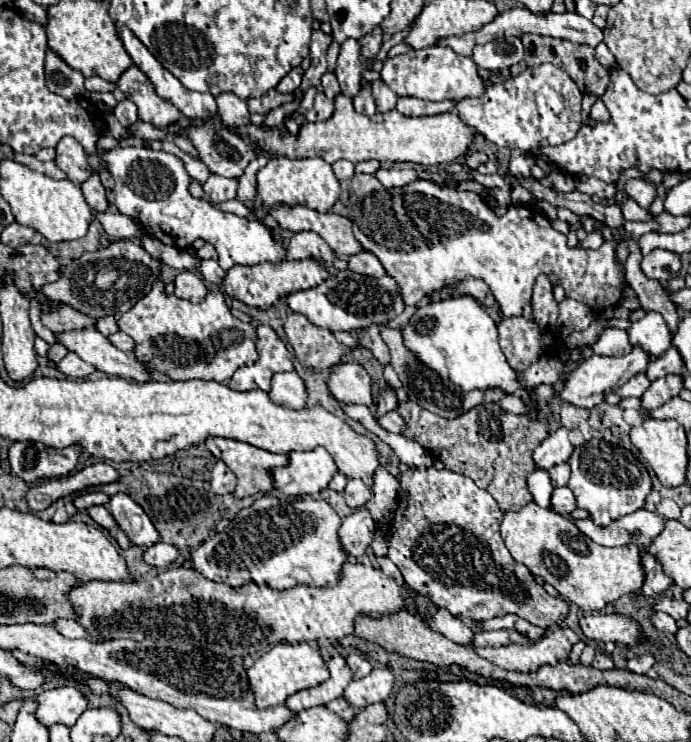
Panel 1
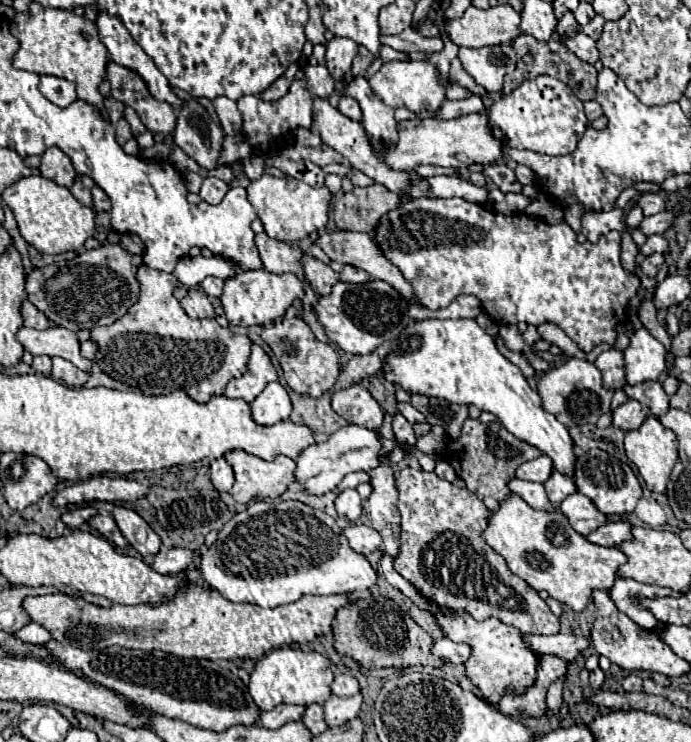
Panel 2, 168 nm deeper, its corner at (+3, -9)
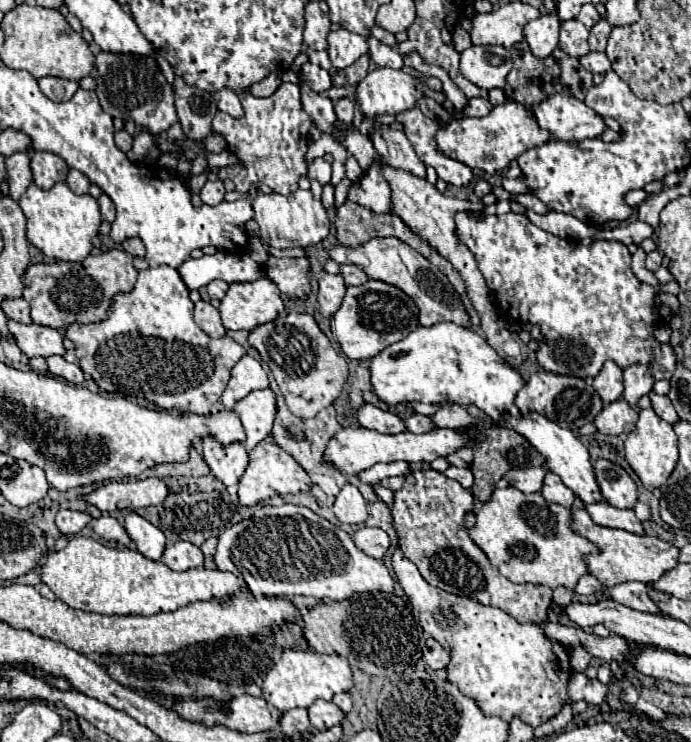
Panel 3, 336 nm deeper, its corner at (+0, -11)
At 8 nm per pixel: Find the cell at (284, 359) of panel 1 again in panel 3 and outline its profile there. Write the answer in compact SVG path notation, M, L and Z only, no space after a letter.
M244 355L232 369L232 377L228 381L226 391L222 393L222 405L232 409L240 399L244 399L254 389L268 389L268 373L262 369L260 361Z

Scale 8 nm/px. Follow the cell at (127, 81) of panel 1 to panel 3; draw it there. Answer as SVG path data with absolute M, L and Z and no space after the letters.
M102 51L96 55L96 71L96 95L100 99L102 109L108 115L132 119L138 127L144 127L150 133L164 133L178 121L174 109L174 91L166 83L162 71L158 71L158 65L152 57L118 55Z

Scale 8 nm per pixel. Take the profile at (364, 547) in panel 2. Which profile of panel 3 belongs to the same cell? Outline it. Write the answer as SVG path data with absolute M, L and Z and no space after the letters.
M370 527L358 529L358 531L352 535L352 541L354 541L354 545L356 545L362 553L366 553L366 555L370 555L370 557L374 557L374 559L382 559L384 553L386 553L388 547L390 547L388 535L386 535L382 529L370 529Z

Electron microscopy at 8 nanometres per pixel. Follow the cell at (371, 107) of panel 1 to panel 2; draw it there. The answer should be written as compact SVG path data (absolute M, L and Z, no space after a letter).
M341 97L337 109L339 109L343 115L347 115L349 119L353 119L353 121L361 121L361 119L363 119L361 109L359 109L359 103L357 103L353 97Z

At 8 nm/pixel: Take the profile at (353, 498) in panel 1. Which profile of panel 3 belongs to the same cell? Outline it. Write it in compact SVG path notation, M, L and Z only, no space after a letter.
M344 485L334 501L334 513L342 523L364 523L368 517L366 501L354 485Z

